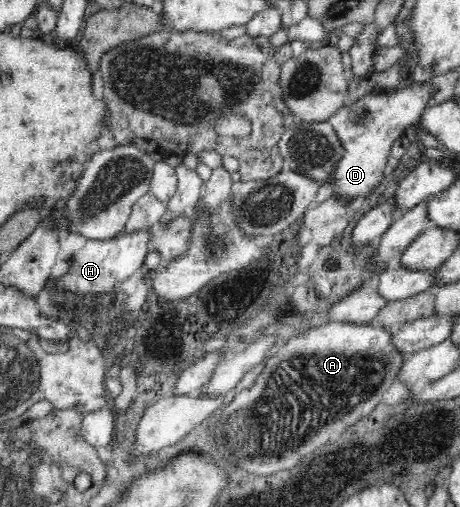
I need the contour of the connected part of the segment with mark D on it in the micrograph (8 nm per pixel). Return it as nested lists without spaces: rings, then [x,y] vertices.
[[[427,77],[424,82],[416,82],[411,79],[401,89],[395,91],[381,93],[379,95],[367,92],[363,98],[355,100],[355,103],[349,101],[328,118],[332,124],[336,135],[338,136],[340,146],[342,146],[342,155],[335,161],[330,170],[330,175],[326,178],[327,182],[325,195],[332,195],[336,200],[344,200],[344,202],[354,203],[363,201],[363,198],[371,198],[375,194],[375,190],[379,188],[379,184],[383,182],[385,176],[385,168],[391,156],[391,150],[396,140],[403,134],[409,133],[413,125],[416,125],[422,112],[427,108],[429,100],[433,96],[433,84],[431,78]]]

